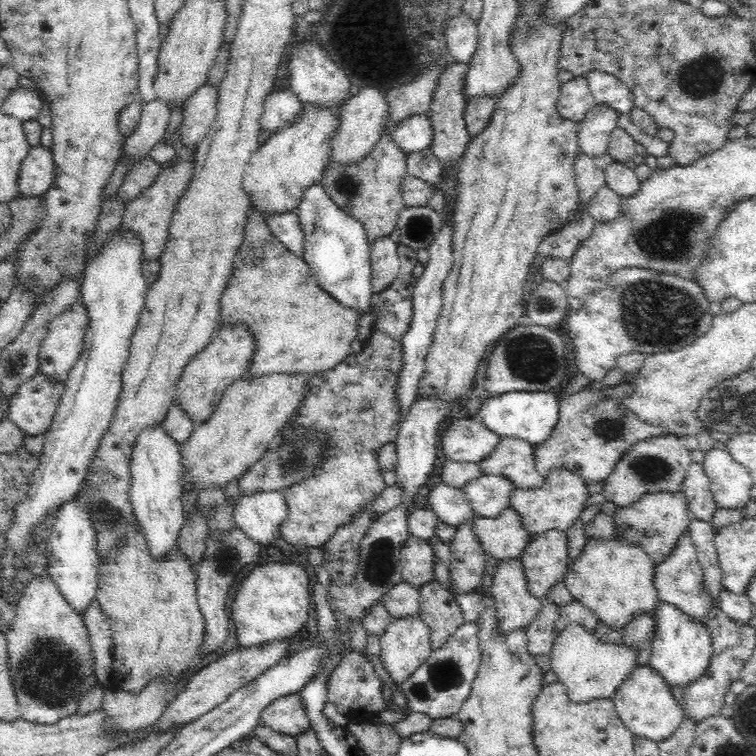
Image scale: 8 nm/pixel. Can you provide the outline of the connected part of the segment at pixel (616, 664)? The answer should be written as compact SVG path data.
M568 624L558 632L549 652L550 666L556 678L565 684L570 701L586 701L611 698L617 688L636 670L638 651L622 644L608 644L600 640L592 630L581 624Z

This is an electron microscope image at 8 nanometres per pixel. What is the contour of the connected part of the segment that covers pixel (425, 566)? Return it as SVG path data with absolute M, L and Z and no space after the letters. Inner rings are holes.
M410 535L401 550L401 577L412 586L421 587L433 578L433 548L428 540Z

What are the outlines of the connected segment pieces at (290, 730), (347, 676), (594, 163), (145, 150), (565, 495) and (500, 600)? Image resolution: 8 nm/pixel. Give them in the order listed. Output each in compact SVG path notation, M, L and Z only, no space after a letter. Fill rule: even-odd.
M300 694L287 695L274 700L258 718L258 727L264 726L294 738L309 729L310 718L306 715Z
M355 649L348 651L346 656L338 662L338 666L332 670L332 674L326 680L326 694L328 702L325 705L323 714L337 726L346 727L360 714L366 712L380 713L386 710L387 702L383 700L387 694L382 689L383 682L380 680L372 663L370 656L362 655Z
M581 152L574 159L573 169L576 173L575 181L580 195L580 204L578 204L578 213L572 221L580 220L580 216L582 216L580 212L586 209L588 202L605 185L606 166L612 163L614 160L608 153L598 155L597 158L590 158L590 155L584 155Z
M157 98L149 103L142 102L140 120L133 133L125 138L121 148L121 156L127 156L132 166L147 158L150 150L163 140L170 111L165 100Z
M552 468L538 488L514 489L510 496L510 509L514 509L521 517L522 528L530 535L546 532L547 530L566 531L574 524L574 520L585 509L590 497L587 491L588 484L577 475L573 469Z
M518 558L502 560L498 564L489 591L502 633L525 629L542 608L541 599L530 594L523 562Z

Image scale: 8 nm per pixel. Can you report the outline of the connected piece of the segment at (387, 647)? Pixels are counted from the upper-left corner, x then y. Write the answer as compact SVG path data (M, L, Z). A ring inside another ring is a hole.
M418 614L392 620L380 637L380 658L394 684L402 684L430 658L430 629Z

